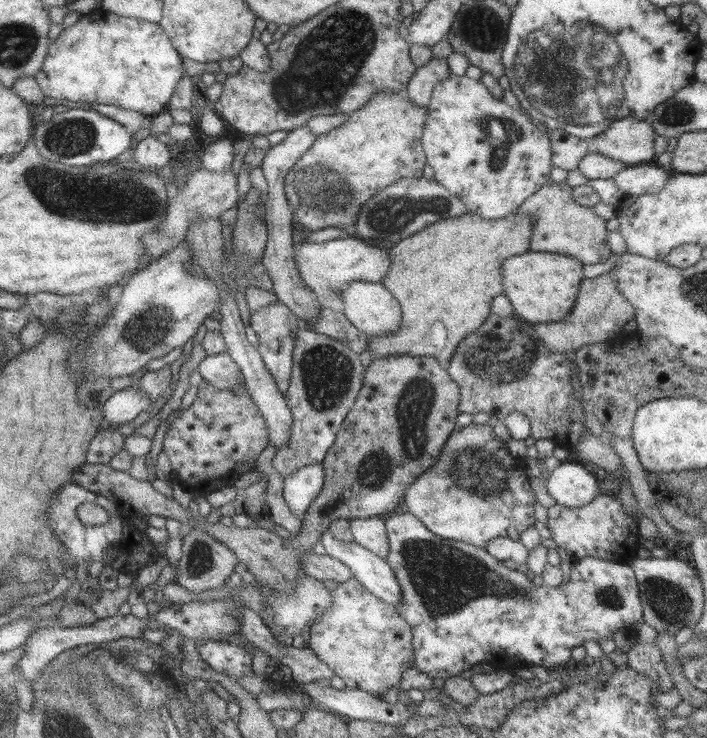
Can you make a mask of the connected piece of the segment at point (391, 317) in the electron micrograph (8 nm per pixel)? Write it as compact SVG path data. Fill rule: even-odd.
M353 281L340 293L342 314L369 338L395 333L401 323L398 303L380 282Z

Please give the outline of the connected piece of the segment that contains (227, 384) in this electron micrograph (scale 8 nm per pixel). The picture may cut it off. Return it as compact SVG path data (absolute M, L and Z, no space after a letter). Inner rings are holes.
M226 352L205 354L195 370L199 372L202 379L211 383L215 389L231 389L231 391L243 389L242 374Z

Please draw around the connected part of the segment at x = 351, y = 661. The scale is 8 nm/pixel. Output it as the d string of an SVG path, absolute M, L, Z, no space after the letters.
M353 577L337 583L330 592L331 607L311 624L308 648L320 662L330 667L336 678L343 680L346 688L358 689L368 694L385 695L389 688L400 684L401 674L414 666L411 627L395 611L394 606L373 596Z

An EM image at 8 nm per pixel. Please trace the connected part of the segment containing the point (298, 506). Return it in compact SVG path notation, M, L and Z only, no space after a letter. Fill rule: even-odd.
M321 463L305 465L284 478L282 497L289 511L302 520L307 507L321 488L323 488Z

